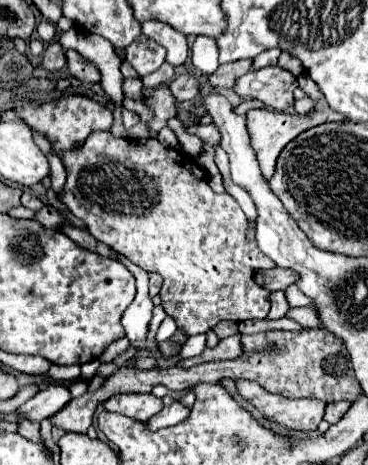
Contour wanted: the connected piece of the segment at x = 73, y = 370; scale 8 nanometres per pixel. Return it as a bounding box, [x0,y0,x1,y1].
[48,364,80,380]

